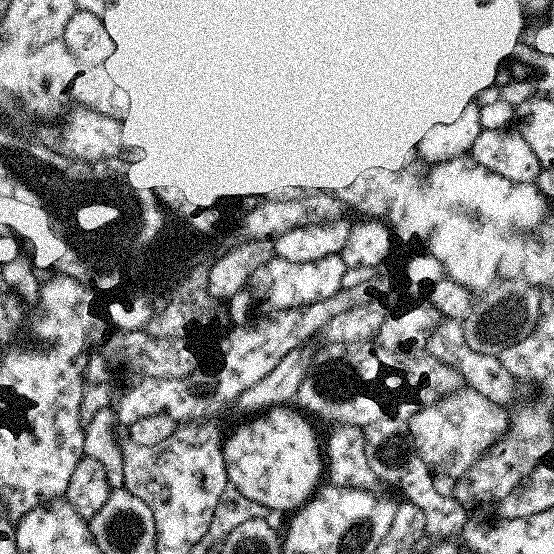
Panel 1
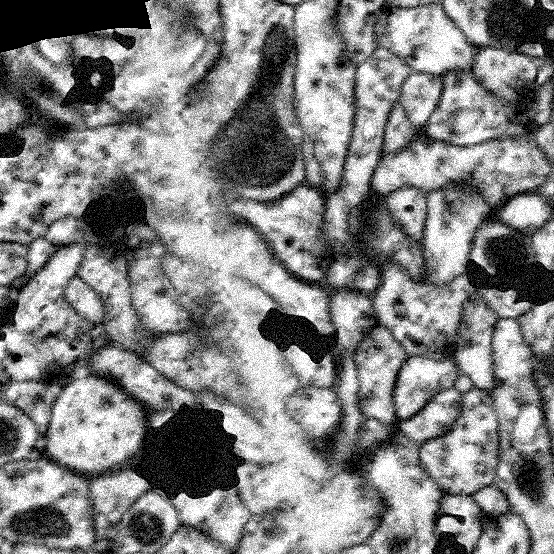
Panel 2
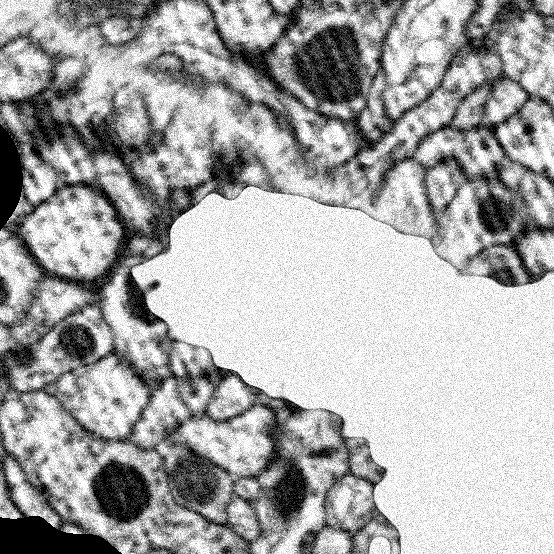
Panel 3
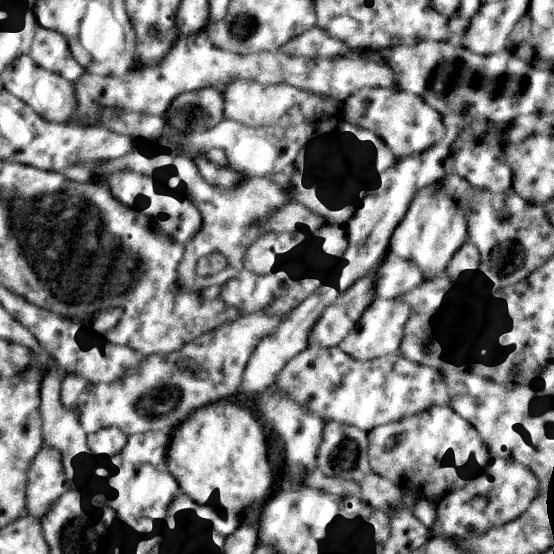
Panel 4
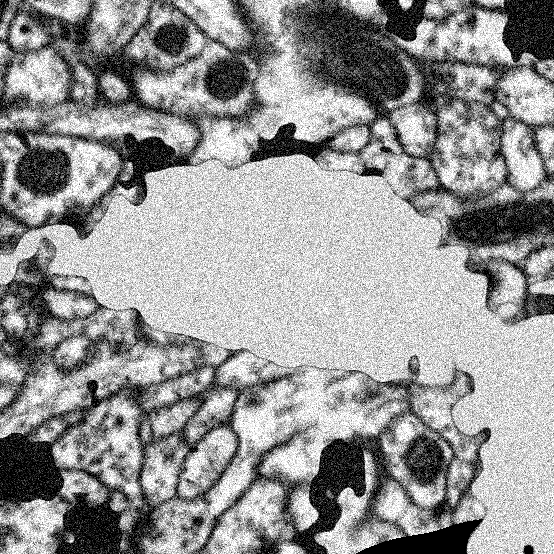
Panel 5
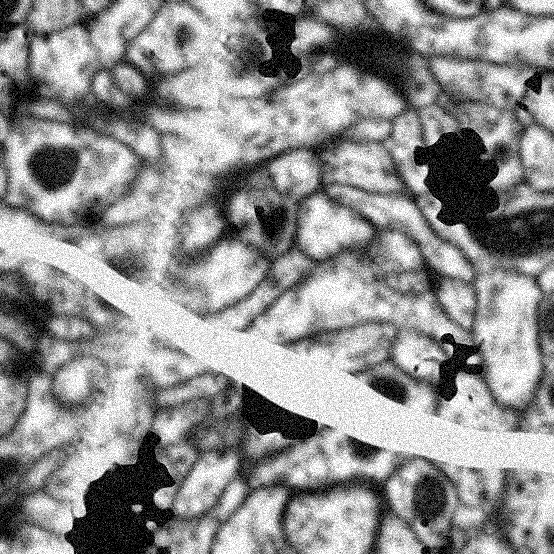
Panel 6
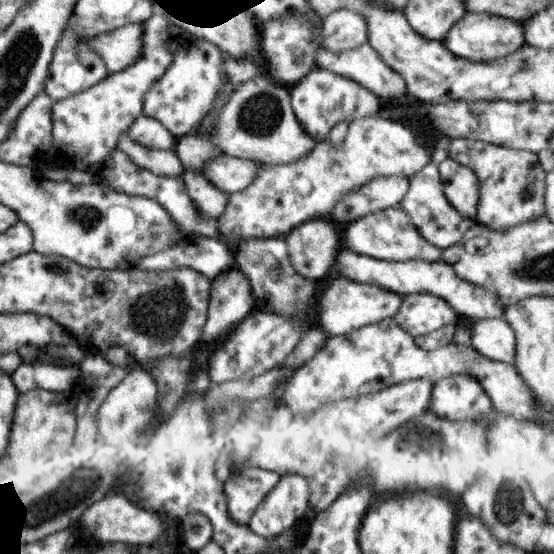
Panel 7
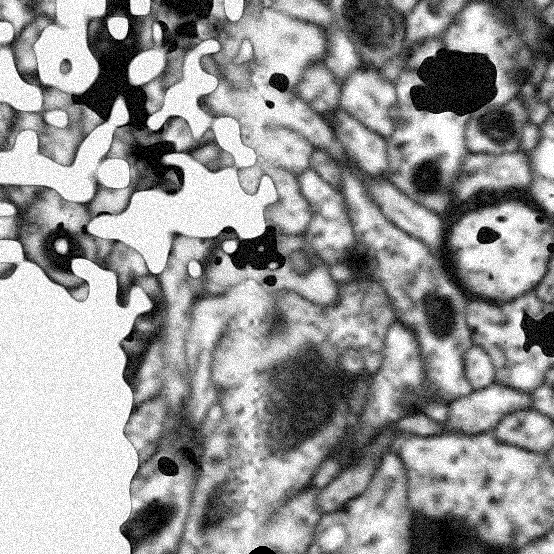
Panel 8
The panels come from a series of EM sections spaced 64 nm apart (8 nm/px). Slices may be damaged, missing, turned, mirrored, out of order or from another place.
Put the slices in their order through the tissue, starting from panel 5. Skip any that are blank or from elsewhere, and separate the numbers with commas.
5, 6, 7, 3, 2, 1, 8, 4

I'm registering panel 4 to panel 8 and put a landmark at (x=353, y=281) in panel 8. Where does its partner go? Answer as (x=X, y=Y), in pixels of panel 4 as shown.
(x=192, y=315)

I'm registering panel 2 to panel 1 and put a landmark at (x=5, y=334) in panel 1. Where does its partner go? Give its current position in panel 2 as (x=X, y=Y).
(x=116, y=124)

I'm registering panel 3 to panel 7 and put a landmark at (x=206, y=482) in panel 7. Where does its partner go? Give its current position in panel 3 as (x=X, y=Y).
(x=158, y=46)

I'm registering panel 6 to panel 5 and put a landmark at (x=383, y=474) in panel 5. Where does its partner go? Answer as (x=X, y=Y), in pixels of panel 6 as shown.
(x=388, y=515)

